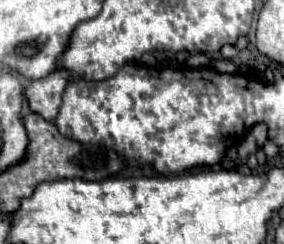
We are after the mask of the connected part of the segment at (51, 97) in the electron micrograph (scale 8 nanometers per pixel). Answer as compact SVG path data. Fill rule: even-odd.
M58 70L52 72L40 80L32 80L32 84L26 88L26 98L30 104L30 110L40 114L44 120L54 122L58 108L62 104L62 92L68 84L68 72Z

